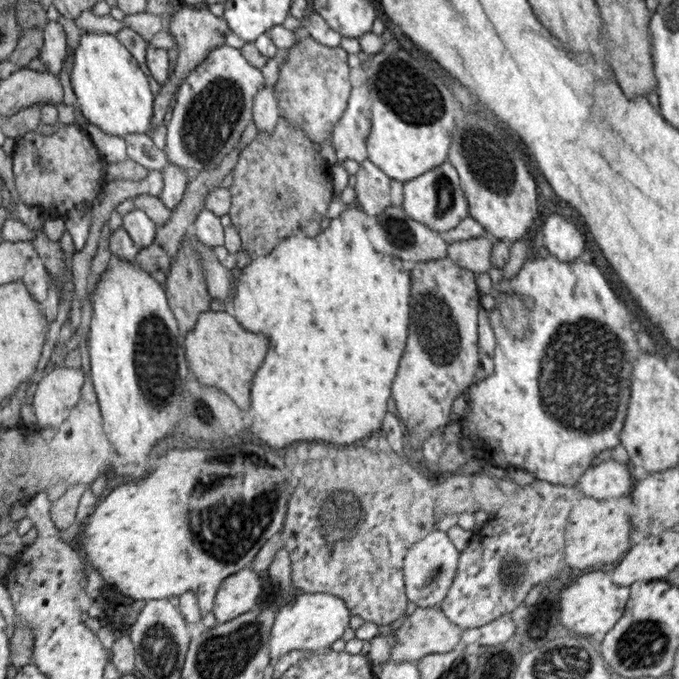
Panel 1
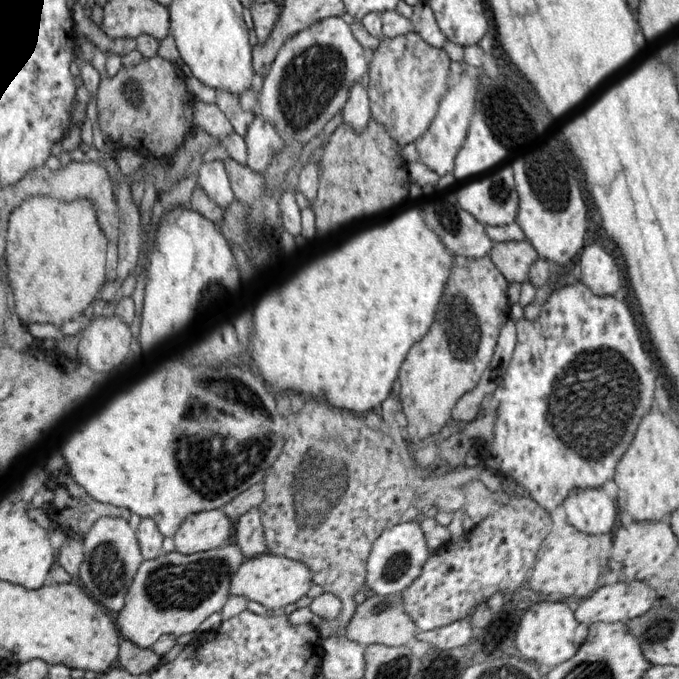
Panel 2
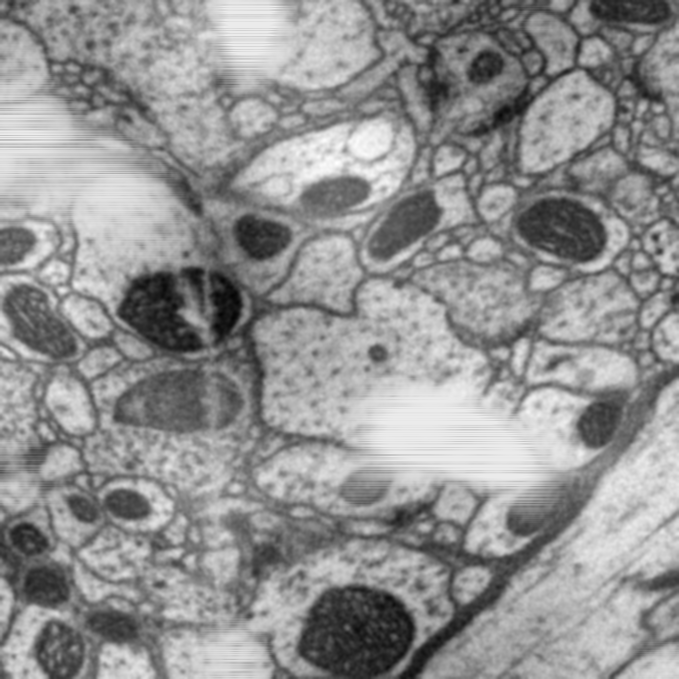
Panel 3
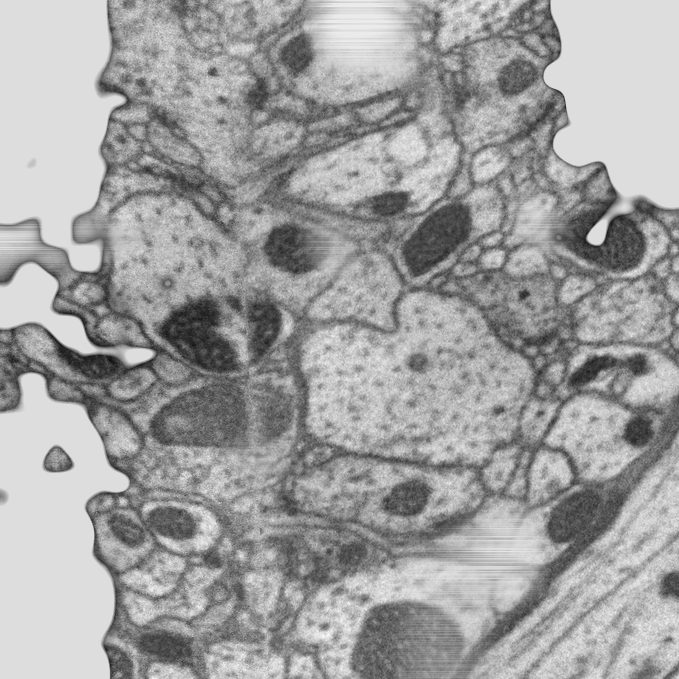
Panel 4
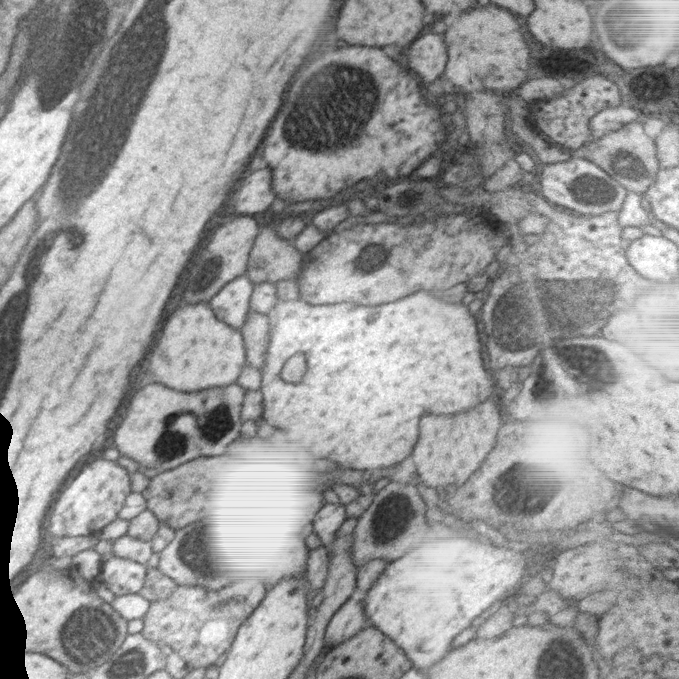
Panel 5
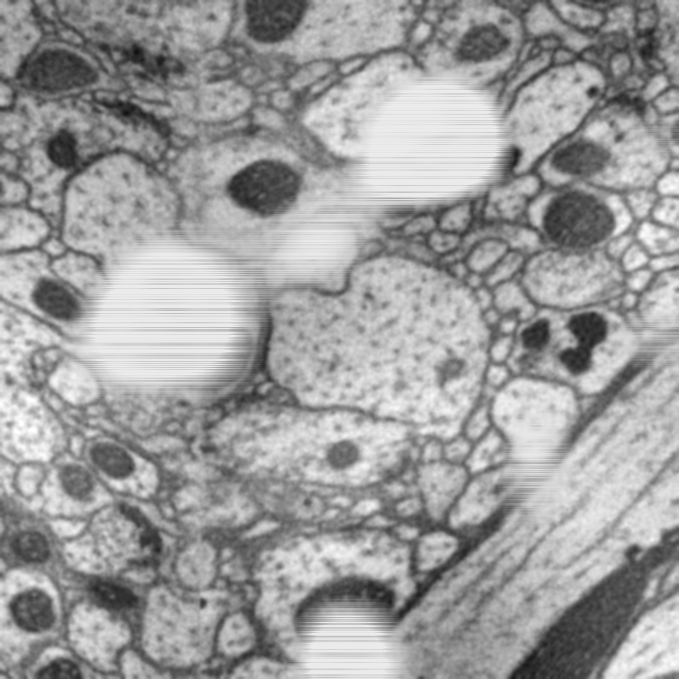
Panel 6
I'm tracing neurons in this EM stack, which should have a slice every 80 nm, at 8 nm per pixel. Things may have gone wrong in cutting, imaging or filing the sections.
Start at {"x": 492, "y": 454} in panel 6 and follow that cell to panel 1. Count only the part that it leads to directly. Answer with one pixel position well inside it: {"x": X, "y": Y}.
{"x": 435, "y": 197}

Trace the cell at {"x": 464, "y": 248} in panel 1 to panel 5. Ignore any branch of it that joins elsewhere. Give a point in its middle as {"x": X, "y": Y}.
{"x": 270, "y": 259}

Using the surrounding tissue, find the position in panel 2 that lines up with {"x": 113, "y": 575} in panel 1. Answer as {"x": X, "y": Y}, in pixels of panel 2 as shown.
{"x": 73, "y": 468}

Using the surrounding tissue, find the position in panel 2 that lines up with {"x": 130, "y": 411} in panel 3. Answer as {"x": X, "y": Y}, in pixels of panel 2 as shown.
{"x": 310, "y": 529}

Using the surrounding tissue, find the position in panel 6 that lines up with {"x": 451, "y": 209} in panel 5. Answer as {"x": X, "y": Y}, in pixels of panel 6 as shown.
{"x": 254, "y": 479}

